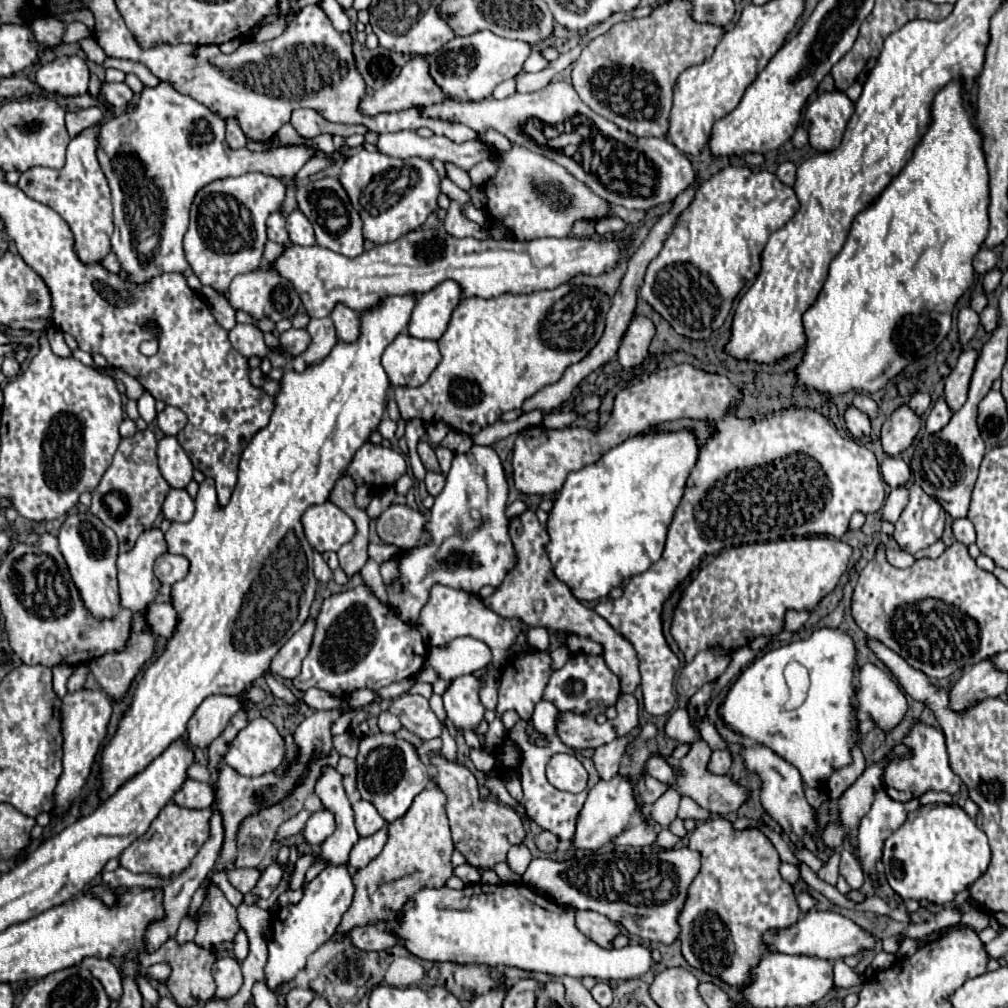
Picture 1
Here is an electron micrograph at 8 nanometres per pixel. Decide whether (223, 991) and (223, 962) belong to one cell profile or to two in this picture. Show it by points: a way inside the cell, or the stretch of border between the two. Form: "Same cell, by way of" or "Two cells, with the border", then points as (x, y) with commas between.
Same cell, by way of (223, 977)

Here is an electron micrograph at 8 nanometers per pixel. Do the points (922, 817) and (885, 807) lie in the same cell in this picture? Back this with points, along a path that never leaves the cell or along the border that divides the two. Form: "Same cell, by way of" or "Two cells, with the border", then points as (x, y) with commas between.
Two cells, with the border (881, 859), (886, 839), (906, 822), (909, 813), (917, 810), (921, 805)

